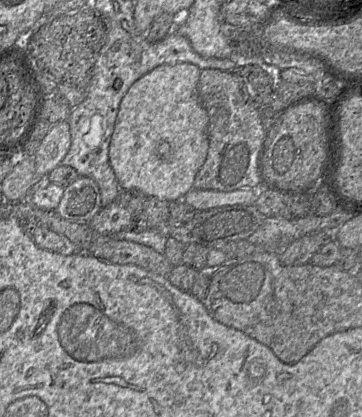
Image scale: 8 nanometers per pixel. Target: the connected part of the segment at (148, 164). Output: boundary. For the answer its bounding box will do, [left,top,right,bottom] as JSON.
[108,63,209,202]

